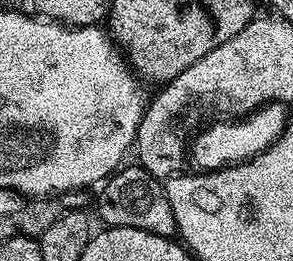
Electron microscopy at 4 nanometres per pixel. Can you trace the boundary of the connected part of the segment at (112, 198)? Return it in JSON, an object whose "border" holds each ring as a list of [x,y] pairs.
{"border":[[[139,165],[129,166],[122,166],[116,173],[110,175],[100,188],[102,191],[95,195],[95,207],[97,203],[97,215],[102,219],[102,224],[105,227],[143,229],[166,237],[176,236],[175,213],[171,213],[171,201],[167,201],[162,180],[147,173]]]}

